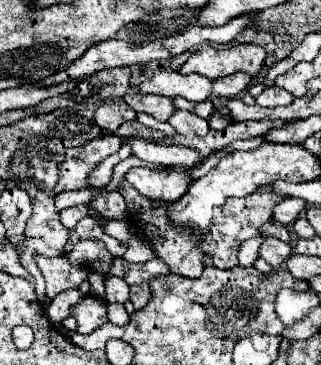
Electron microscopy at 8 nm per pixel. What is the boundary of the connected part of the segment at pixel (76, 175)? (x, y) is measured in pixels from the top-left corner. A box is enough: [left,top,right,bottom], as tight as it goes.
[55,134,123,192]

